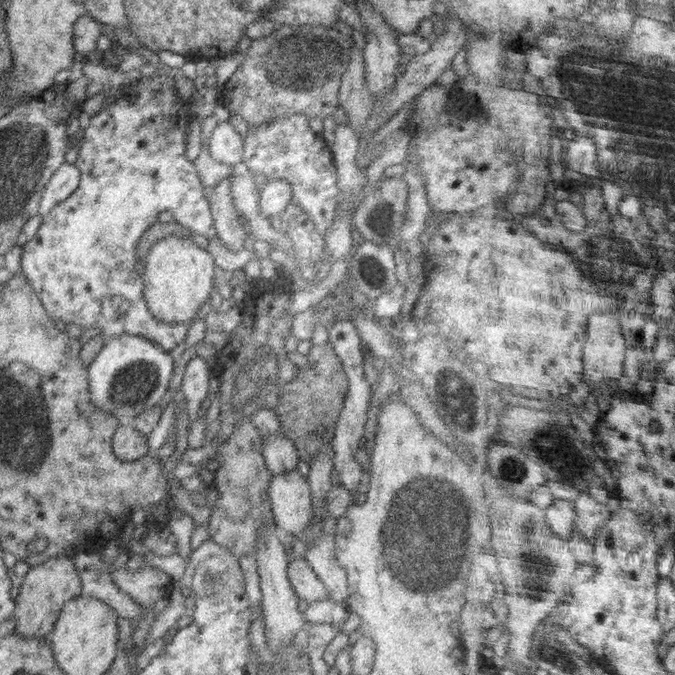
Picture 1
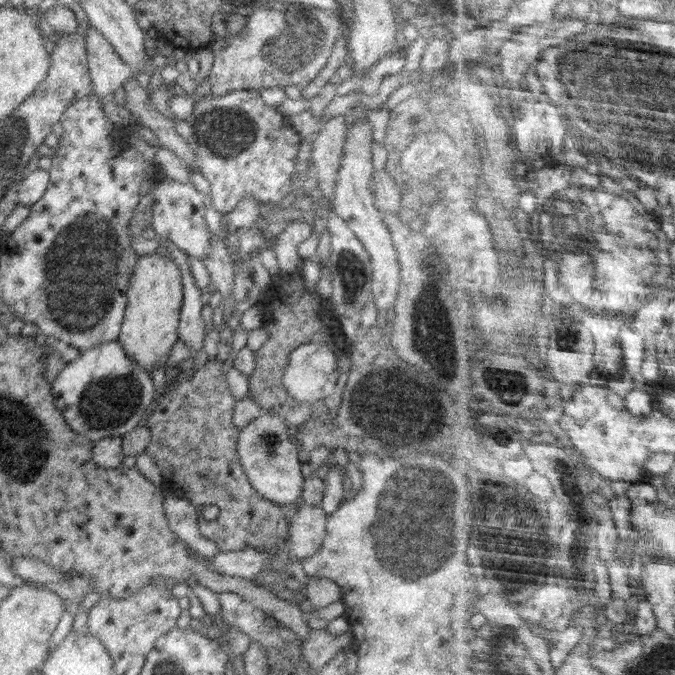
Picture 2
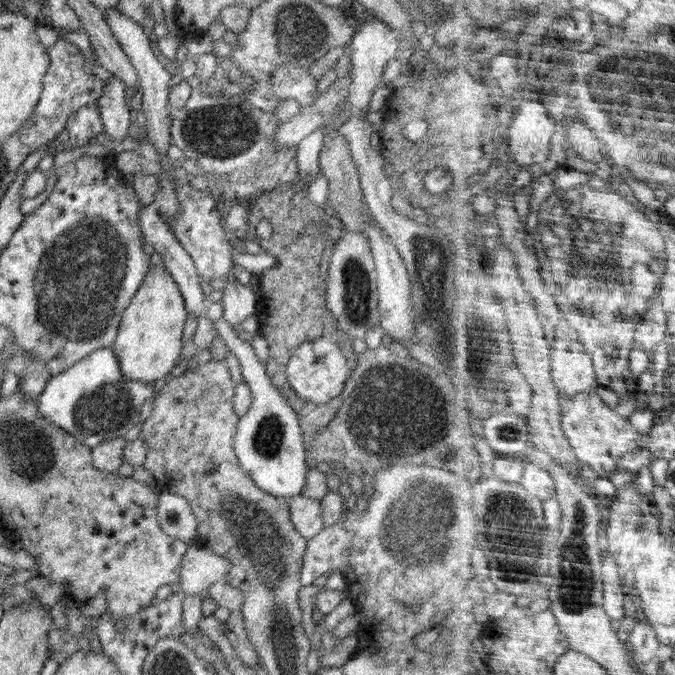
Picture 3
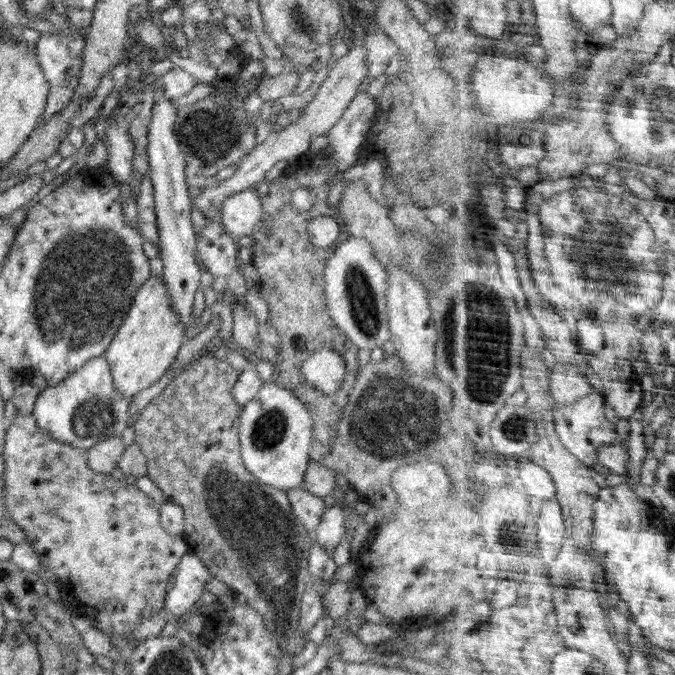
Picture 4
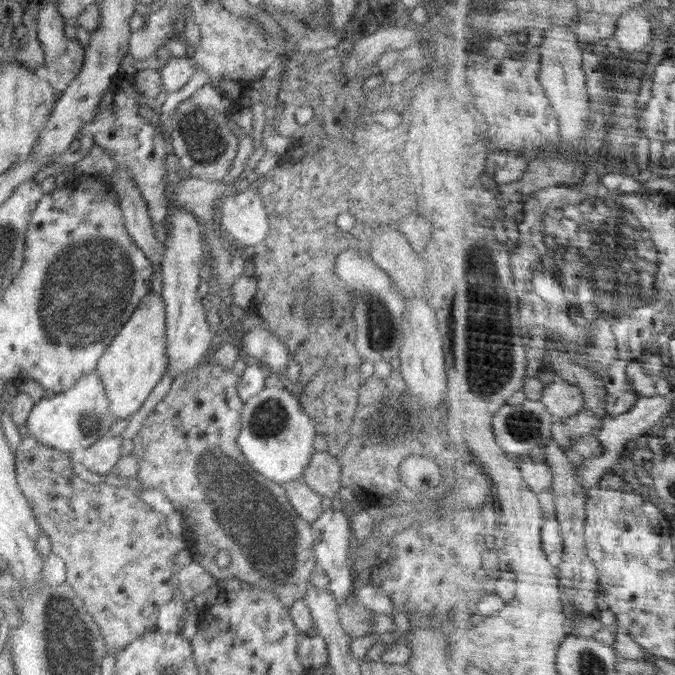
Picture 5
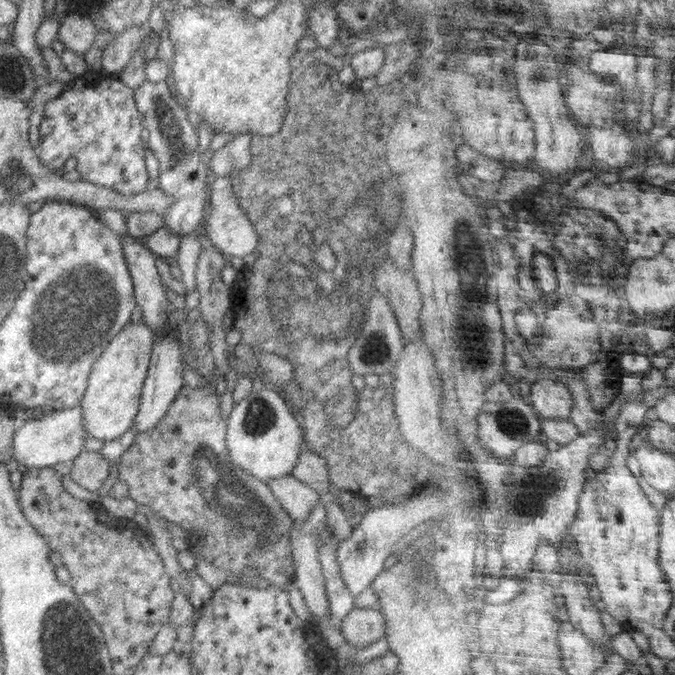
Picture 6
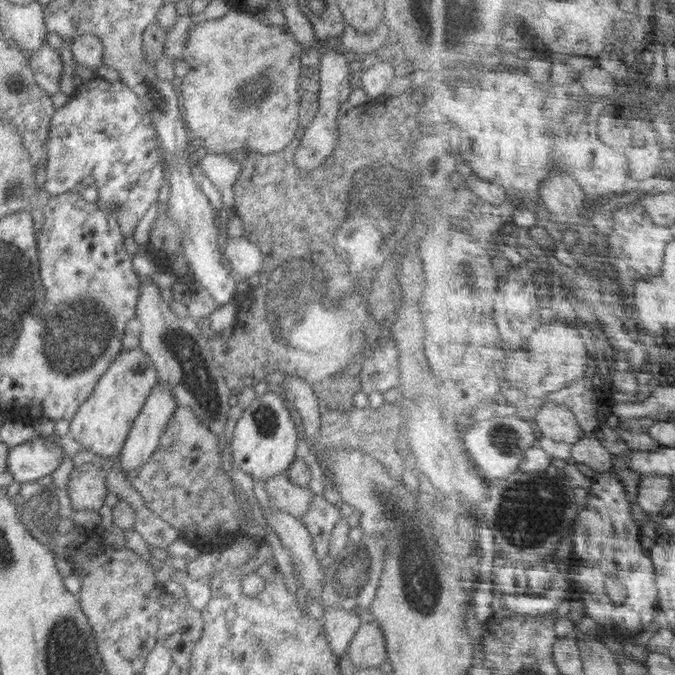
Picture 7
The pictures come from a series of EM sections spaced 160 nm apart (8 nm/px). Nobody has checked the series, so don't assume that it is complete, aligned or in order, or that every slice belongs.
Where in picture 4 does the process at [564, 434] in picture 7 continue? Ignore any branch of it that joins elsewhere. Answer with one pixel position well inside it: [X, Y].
[570, 384]

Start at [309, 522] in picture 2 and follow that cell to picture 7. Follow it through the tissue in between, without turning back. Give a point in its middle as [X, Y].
[295, 500]

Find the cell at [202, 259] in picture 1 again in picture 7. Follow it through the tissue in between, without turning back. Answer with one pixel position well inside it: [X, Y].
[103, 423]

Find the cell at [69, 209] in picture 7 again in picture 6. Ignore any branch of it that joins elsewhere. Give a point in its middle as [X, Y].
[80, 294]

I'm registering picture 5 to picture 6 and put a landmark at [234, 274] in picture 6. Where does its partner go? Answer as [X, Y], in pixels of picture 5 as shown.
[251, 266]

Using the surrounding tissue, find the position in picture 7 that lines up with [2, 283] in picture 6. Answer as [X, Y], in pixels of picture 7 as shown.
[4, 292]

